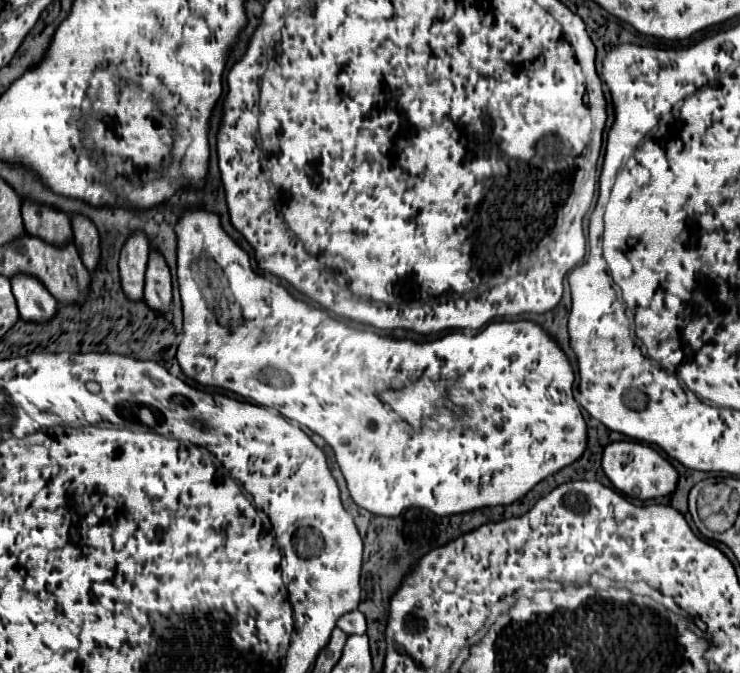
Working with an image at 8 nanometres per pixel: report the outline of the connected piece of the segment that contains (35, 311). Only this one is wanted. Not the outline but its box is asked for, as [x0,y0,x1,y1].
[11,275,57,323]

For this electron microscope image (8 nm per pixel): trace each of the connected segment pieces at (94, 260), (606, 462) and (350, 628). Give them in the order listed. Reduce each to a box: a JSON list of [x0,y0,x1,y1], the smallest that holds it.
[[71,215,101,271],[603,441,679,501],[337,611,365,635]]

